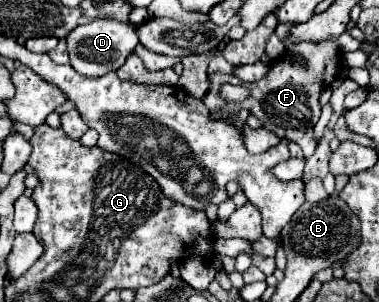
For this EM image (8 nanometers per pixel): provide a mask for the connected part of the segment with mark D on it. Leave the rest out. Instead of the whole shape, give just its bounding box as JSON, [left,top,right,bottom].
[67,20,139,76]

